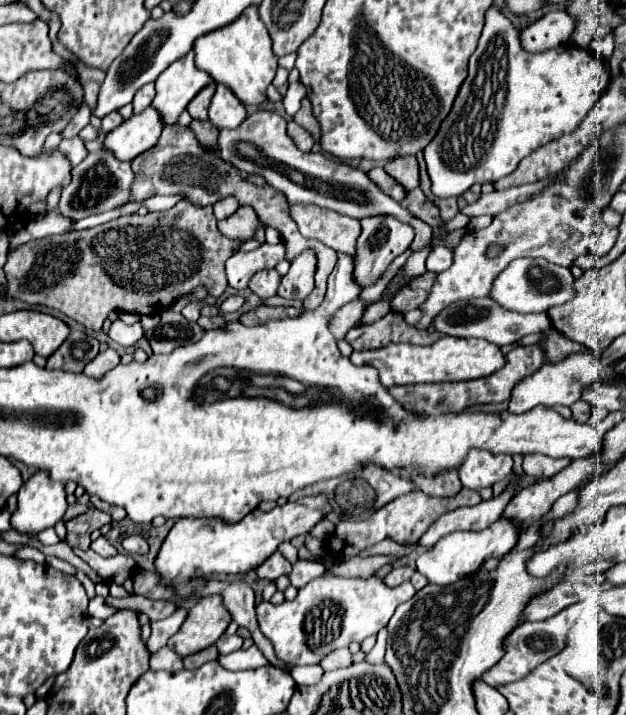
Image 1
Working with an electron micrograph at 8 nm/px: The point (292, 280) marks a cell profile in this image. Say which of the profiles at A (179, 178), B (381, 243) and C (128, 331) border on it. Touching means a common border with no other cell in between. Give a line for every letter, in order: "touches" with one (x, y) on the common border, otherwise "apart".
A: touches (315, 269)
B: apart
C: apart

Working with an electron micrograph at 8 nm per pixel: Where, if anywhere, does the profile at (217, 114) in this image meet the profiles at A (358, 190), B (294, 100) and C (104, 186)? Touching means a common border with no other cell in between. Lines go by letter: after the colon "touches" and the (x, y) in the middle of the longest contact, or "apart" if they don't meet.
A: touches (235, 127)
B: apart
C: apart

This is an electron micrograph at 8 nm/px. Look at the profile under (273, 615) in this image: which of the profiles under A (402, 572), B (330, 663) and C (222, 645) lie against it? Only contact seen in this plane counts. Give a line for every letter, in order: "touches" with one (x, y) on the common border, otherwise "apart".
A: touches (395, 585)
B: touches (331, 651)
C: apart

